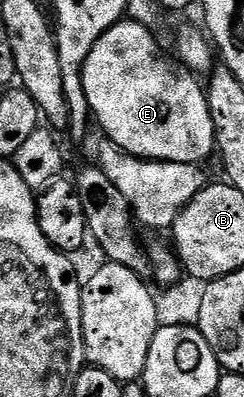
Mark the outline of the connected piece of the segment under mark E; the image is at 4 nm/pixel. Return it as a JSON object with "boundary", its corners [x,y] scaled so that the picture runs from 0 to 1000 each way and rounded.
{"boundary":[[[492,53],[471,58],[439,81],[410,93],[398,113],[381,113],[381,134],[348,154],[340,176],[340,212],[348,214],[348,244],[357,262],[373,267],[373,285],[385,307],[406,307],[406,320],[426,330],[434,348],[459,360],[475,360],[496,375],[512,375],[533,390],[566,390],[574,401],[672,401],[684,411],[811,411],[844,413],[844,401],[869,398],[881,380],[881,338],[873,335],[873,295],[857,295],[857,264],[848,262],[848,234],[836,212],[762,169],[730,156],[684,151],[676,131],[652,121],[652,108],[635,101],[639,81],[623,71],[541,58],[533,53]]]}

